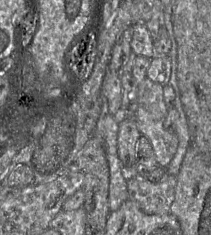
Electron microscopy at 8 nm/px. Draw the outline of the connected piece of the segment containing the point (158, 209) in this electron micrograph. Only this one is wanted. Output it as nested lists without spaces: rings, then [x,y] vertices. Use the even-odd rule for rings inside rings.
[[[127,175],[129,199],[146,214],[168,214],[175,196],[175,176],[158,182]]]

